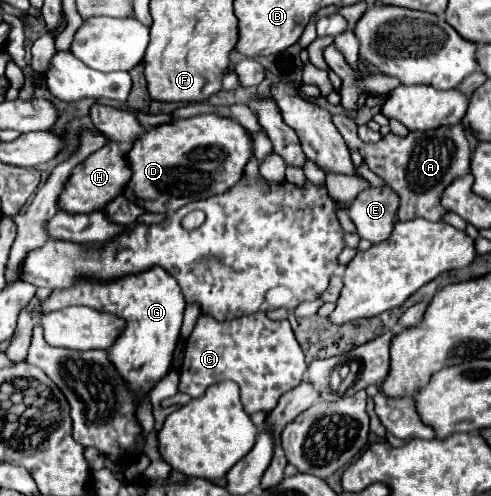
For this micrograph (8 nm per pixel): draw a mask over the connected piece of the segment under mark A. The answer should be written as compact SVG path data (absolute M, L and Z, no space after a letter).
M336 114L334 124L340 130L342 138L346 140L348 148L354 148L362 154L368 168L378 174L390 188L394 188L400 196L400 210L398 220L414 220L424 218L430 222L440 222L442 214L446 212L440 206L442 190L456 178L470 172L470 146L464 136L462 124L434 128L426 132L410 132L408 136L386 134L378 144L366 144L358 138L356 122L346 114Z

